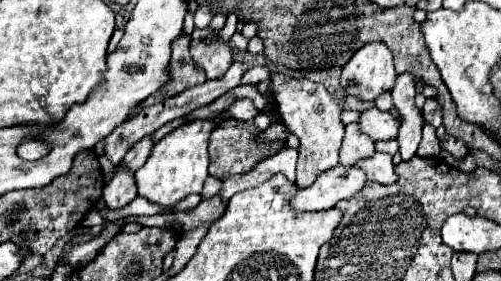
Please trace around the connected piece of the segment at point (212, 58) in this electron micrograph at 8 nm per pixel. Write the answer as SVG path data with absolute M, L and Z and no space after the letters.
M195 28L191 34L191 56L205 70L209 80L221 78L233 64L231 48L209 28Z

